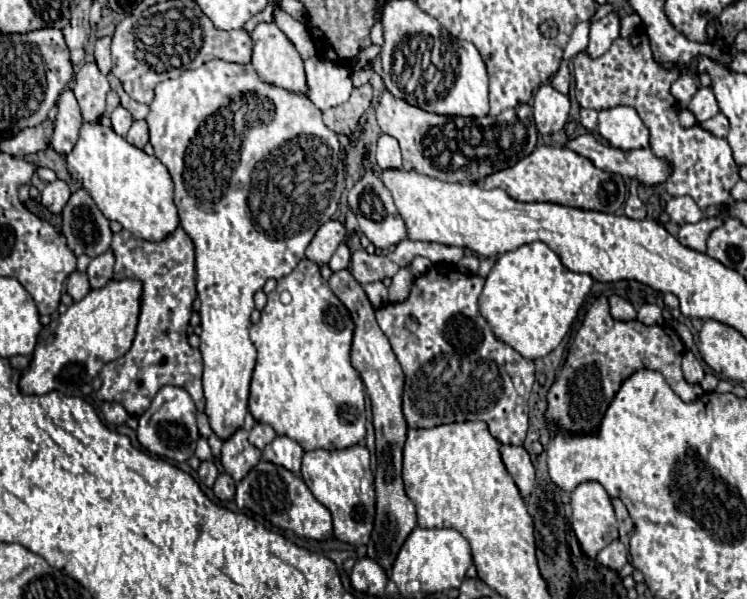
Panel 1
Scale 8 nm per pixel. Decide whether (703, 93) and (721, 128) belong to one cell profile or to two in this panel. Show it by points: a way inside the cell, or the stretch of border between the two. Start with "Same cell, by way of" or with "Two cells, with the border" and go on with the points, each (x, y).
Two cells, with the border (699, 124), (700, 122), (704, 122), (704, 120), (708, 120), (708, 118), (712, 118), (712, 116), (716, 116), (716, 114), (720, 113)

